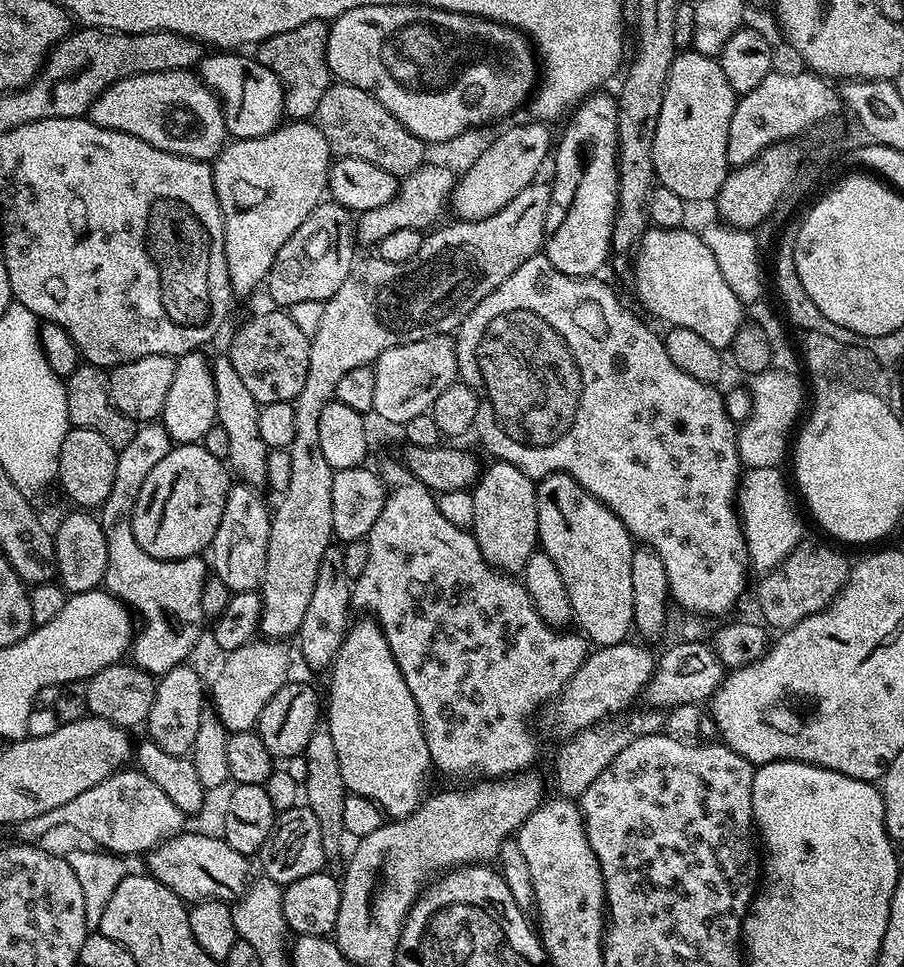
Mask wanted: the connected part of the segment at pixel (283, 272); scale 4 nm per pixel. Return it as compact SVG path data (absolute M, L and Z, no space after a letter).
M325 199L310 213L306 222L302 222L302 226L290 234L286 246L278 250L274 266L270 266L266 289L269 298L276 303L273 305L289 310L296 303L329 300L352 273L357 259L355 247L353 217L348 209L335 200Z

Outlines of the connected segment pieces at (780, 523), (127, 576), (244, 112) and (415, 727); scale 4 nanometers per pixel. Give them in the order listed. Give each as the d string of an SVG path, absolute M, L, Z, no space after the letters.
M749 468L740 477L738 511L744 526L748 547L748 562L757 573L769 572L778 566L802 542L804 528L796 513L796 504L788 493L789 477L783 476L780 468Z
M141 423L129 444L119 449L110 497L101 505L98 514L107 542L103 585L142 614L145 628L135 633L130 660L153 678L164 676L185 663L200 640L204 624L206 628L206 617L202 614L202 588L210 575L207 561L201 555L182 560L154 559L138 546L130 527L131 512L142 490L142 482L146 482L146 474L150 474L150 470L154 470L154 466L158 466L158 462L162 462L173 447L174 441L168 436L163 423Z
M232 50L213 51L200 61L198 75L200 81L220 98L228 136L237 140L249 140L270 134L280 127L285 119L284 91L278 78L266 70L266 66L259 64L251 55L240 55L244 54Z
M371 618L360 619L364 620L358 621L357 624L355 621L349 627L346 638L342 642L330 669L332 677L328 680L328 696L326 692L326 726L330 730L330 738L334 738L334 750L338 750L338 770L342 770L342 782L345 789L353 796L370 798L370 802L377 804L385 817L403 820L405 816L409 816L416 808L420 807L425 799L424 783L428 780L428 772L433 771L432 759L430 758L430 750L426 746L424 731L420 725L420 715L418 714L418 706L414 702L414 694L410 694L410 686L406 686L406 678L402 678L402 670L398 670L398 662L394 662L392 651L379 624Z

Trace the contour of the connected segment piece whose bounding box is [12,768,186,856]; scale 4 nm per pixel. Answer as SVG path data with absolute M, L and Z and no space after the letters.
M124 768L107 776L85 793L78 794L73 801L38 814L37 817L23 819L13 825L12 832L17 843L37 845L52 830L68 826L105 851L116 855L138 856L153 850L162 841L179 835L185 827L184 820L185 813L178 810L150 778L141 774L139 769Z

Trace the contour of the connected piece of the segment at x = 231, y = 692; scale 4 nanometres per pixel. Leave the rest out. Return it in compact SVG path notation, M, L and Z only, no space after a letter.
M257 638L223 657L224 665L216 681L210 684L210 704L216 707L214 715L229 734L253 731L262 714L262 706L278 694L283 684L289 683L288 652L280 644L283 643L276 638Z

